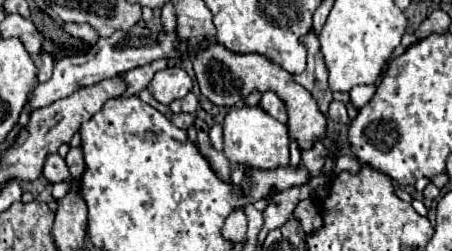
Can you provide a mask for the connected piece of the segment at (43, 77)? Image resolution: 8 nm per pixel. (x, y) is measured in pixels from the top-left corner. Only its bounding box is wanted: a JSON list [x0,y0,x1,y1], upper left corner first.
[34,53,54,83]

